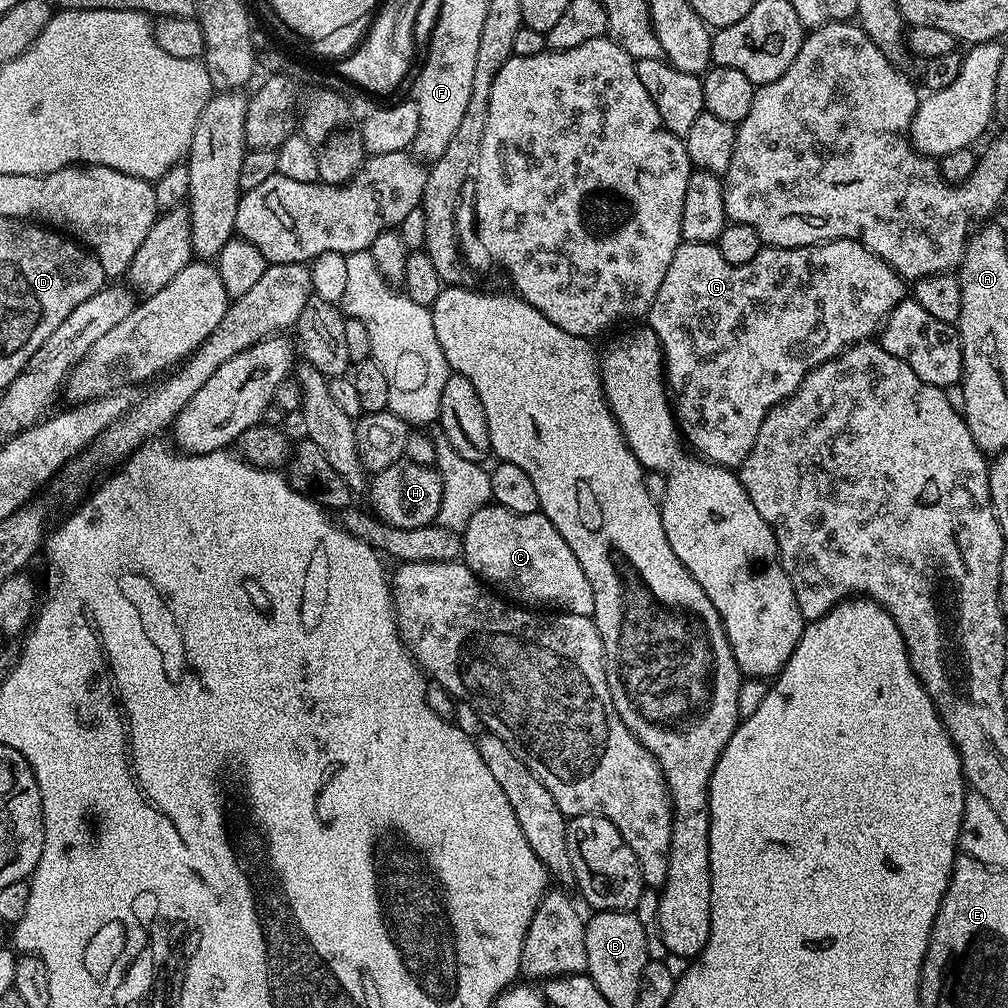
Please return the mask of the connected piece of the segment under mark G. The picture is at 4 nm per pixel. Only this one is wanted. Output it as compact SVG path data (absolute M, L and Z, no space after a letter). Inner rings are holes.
M825 240L822 244L807 244L801 248L764 246L756 257L742 266L734 266L726 262L726 258L722 258L722 254L716 249L715 243L681 242L678 250L674 250L674 258L670 258L670 270L666 270L666 278L662 278L662 286L658 286L658 294L650 306L646 324L654 330L660 349L664 351L666 383L674 397L676 422L687 447L710 464L719 464L721 468L739 469L744 463L746 454L750 454L754 446L754 438L758 438L758 430L766 416L770 414L770 410L786 398L790 398L794 390L798 390L802 378L810 374L810 370L834 358L839 352L845 352L852 344L871 341L879 333L884 321L894 310L894 306L898 306L906 299L904 288L906 288L906 281L889 264L882 262L878 254L866 250L866 246L853 240Z

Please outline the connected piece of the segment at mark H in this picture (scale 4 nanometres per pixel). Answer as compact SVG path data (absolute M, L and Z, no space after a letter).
M405 459L375 473L366 488L366 497L372 503L371 511L385 524L395 528L421 528L433 523L439 512L442 494L443 478L435 467L418 466L418 462Z

